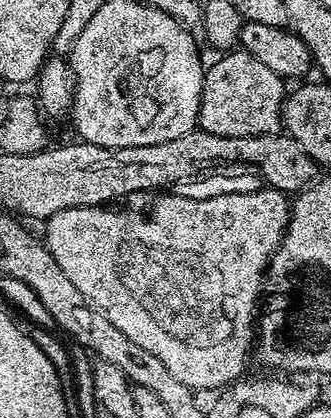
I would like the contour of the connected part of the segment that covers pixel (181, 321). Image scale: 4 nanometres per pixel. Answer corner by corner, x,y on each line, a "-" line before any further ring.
262,189
249,193
229,193
217,197
209,197
208,200
193,200
174,193
163,193
159,200
151,207
148,215
138,215
135,211
111,211
110,206
101,207
74,207
73,209
61,209
61,213
51,216
46,220
47,235
45,242
49,253
61,265
65,277
81,289
81,293
87,298
88,303
98,311
102,311
125,337
130,337
137,345
142,345
149,353
153,353
165,364
165,369
177,377
184,385
189,385
196,393
202,391
214,392
222,389
238,380
244,374
247,367
247,350
253,347
253,328
257,323
257,308
259,303
259,286
264,286
265,272
271,255
278,249
283,239
283,232
287,230
289,218
289,199
282,191
274,189

